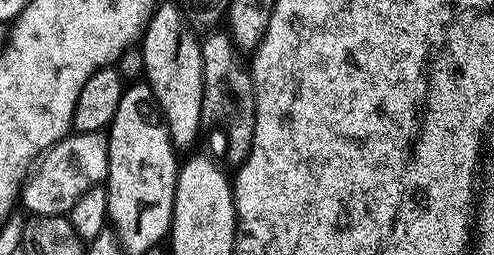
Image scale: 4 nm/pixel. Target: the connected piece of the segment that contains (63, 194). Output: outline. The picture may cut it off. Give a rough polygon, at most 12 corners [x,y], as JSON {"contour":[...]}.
{"contour":[[69,133],[22,188],[32,215],[67,215],[108,178],[108,136]]}

